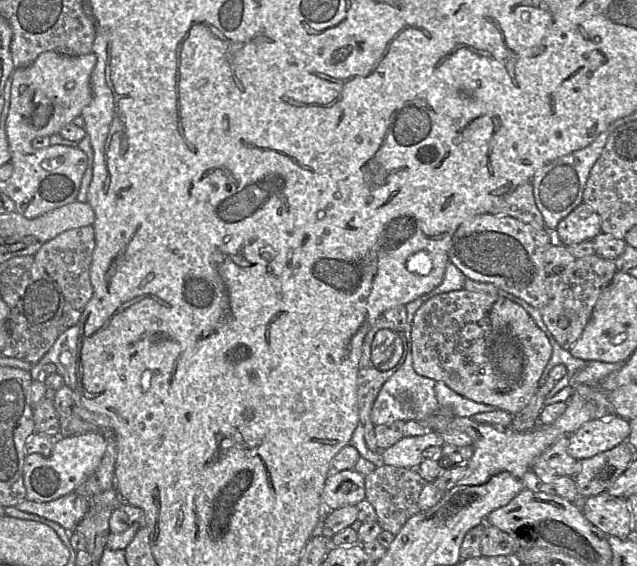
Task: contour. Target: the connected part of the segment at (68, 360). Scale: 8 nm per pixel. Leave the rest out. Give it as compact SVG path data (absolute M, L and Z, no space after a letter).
M78 324L63 332L51 349L30 370L32 379L36 381L44 365L53 363L57 367L57 374L64 379L64 385L76 390L76 351L79 336Z

